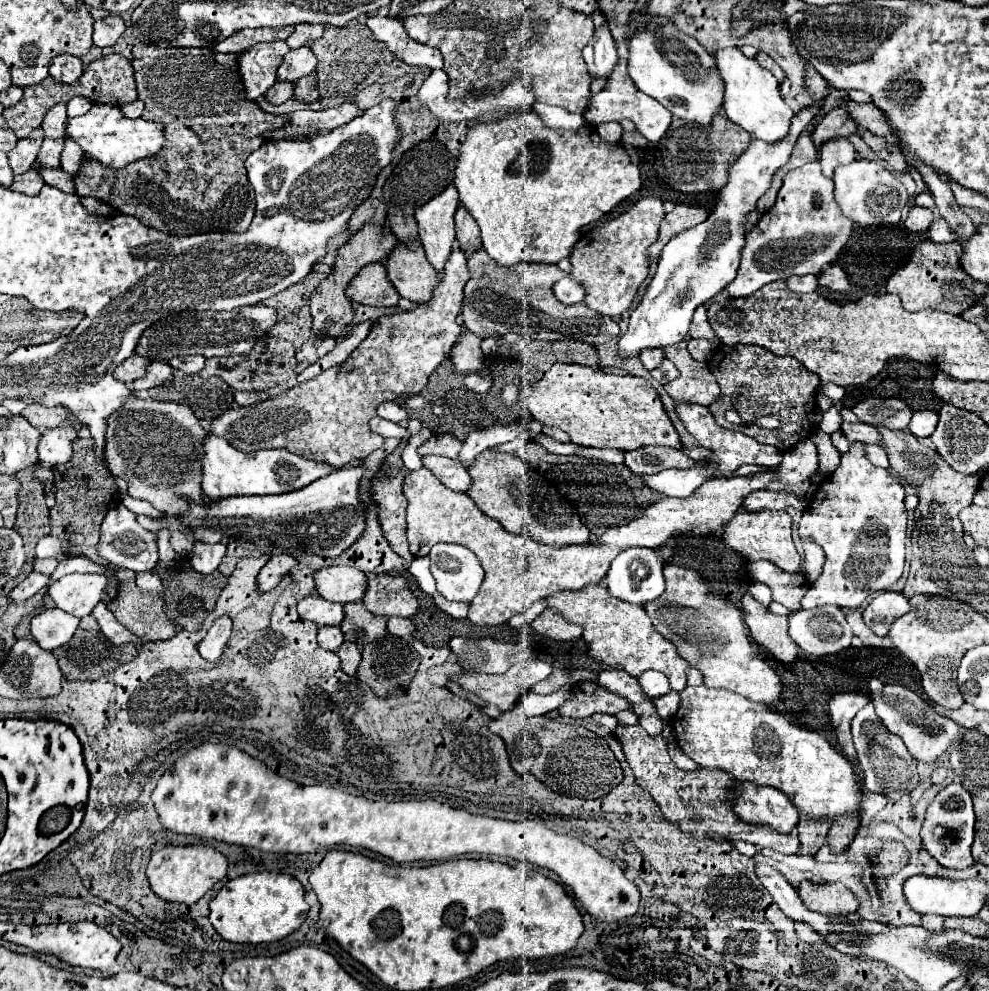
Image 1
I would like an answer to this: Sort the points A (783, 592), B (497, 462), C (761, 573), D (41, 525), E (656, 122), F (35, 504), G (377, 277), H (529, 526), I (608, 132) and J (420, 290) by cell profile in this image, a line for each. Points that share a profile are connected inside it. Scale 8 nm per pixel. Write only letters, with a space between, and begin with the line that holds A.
A C
B H
D F
E
G
I
J

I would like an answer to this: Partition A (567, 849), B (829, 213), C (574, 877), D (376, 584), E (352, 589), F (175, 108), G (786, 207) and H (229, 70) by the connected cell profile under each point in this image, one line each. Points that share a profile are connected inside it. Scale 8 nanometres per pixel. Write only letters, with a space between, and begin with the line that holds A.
A C
B G
D
E
F H

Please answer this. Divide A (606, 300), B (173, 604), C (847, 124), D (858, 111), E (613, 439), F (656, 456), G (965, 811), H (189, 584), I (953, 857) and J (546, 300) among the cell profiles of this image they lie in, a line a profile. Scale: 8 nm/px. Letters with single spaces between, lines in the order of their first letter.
A
B H
C
D
E
F
G I
J

